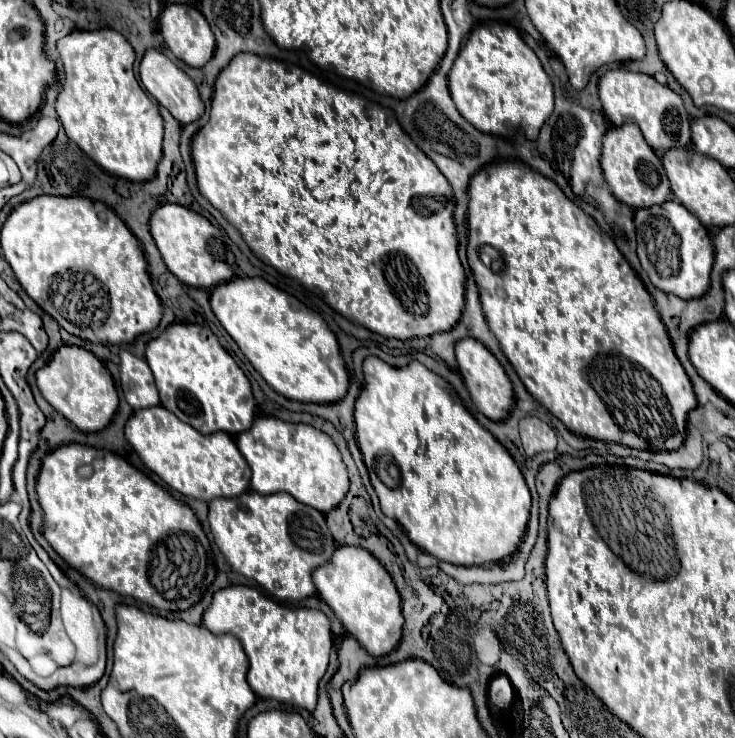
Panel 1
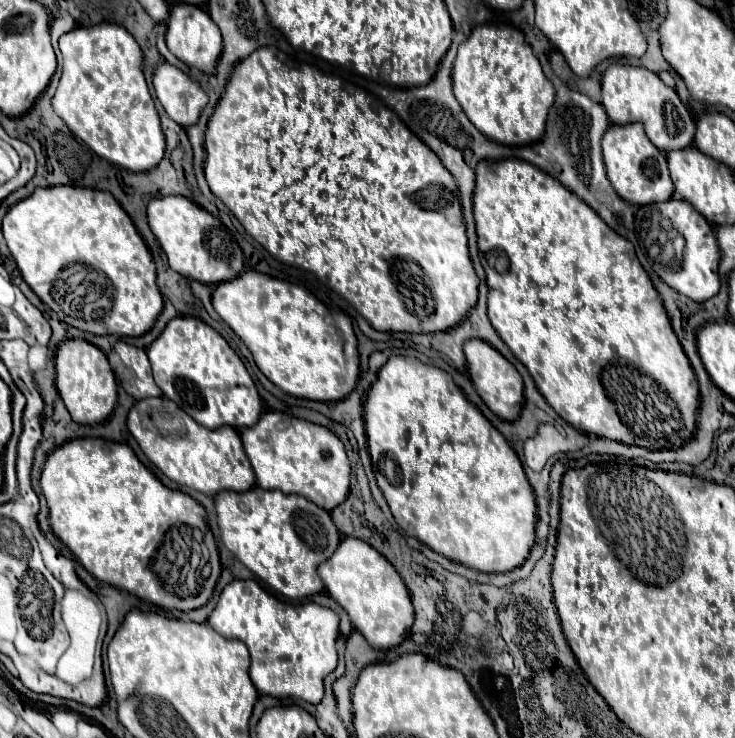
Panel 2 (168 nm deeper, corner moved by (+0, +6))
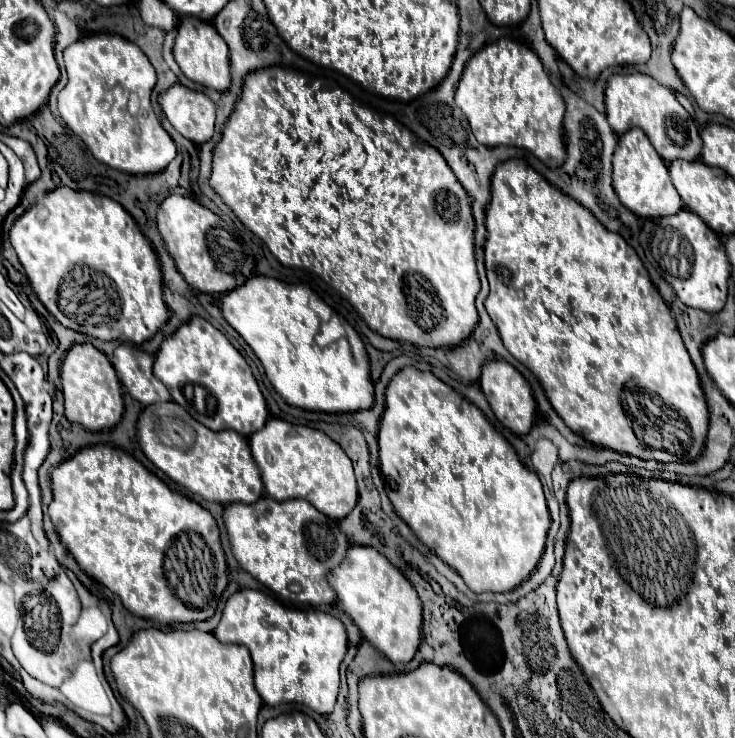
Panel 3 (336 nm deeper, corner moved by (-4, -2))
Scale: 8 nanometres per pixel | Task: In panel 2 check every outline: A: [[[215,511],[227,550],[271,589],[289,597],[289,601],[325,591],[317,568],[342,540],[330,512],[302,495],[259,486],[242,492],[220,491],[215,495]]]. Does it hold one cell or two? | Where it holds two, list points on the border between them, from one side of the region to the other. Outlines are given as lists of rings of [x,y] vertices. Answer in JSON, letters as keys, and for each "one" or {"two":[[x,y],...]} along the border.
{"A":"one"}

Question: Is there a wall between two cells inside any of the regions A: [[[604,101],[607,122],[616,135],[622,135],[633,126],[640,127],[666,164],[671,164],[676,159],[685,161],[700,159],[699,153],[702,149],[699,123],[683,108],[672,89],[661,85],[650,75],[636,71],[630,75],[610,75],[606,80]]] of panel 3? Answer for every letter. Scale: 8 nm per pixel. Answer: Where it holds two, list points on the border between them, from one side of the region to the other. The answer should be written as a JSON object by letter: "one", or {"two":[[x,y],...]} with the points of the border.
{"A":"one"}

